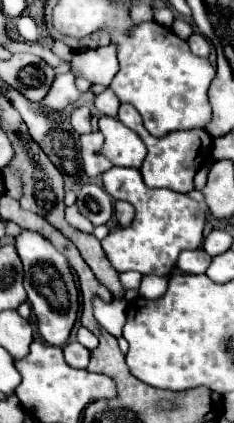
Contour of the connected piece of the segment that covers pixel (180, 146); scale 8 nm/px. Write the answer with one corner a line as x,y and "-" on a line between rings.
121,105
117,119
133,129
145,143
147,147
147,157
141,165
141,175
145,179
145,185
151,189
171,189
177,193
189,193
195,189
193,177
201,165
207,163
211,155
211,135
205,129
189,129
189,131
171,131
169,135
157,139
147,133
147,129
141,123
141,115
133,105

